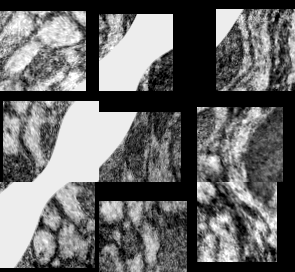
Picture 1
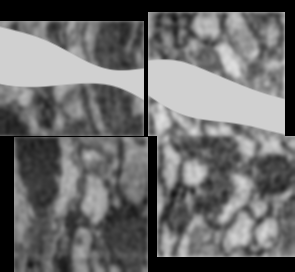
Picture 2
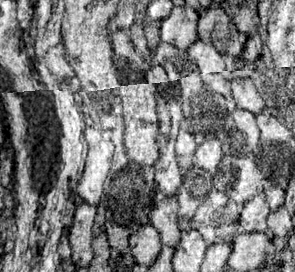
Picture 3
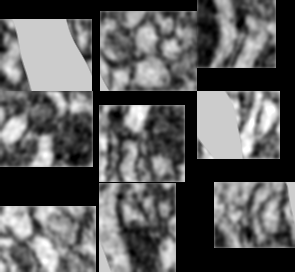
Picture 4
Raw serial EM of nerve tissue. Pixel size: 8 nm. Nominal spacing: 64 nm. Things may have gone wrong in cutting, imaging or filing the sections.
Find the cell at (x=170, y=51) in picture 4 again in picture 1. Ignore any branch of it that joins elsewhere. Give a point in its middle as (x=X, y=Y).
(x=44, y=242)

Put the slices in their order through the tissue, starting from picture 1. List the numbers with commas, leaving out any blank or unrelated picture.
1, 2, 3, 4

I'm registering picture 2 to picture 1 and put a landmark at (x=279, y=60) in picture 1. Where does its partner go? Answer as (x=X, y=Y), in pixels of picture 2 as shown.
(x=61, y=32)

